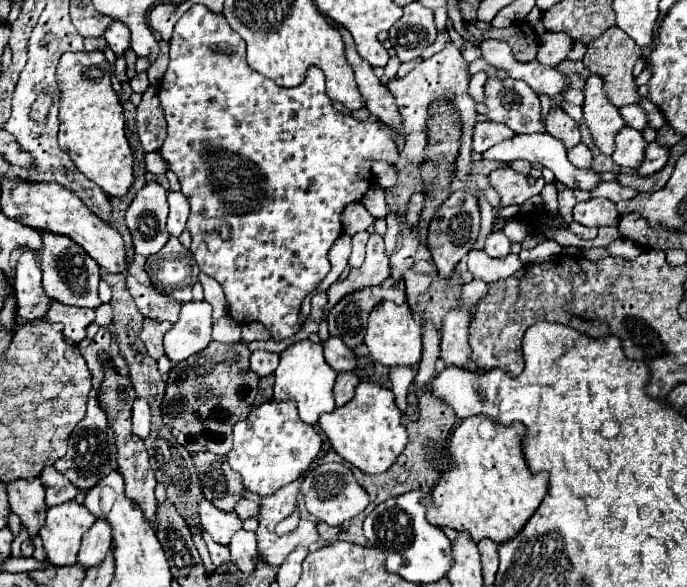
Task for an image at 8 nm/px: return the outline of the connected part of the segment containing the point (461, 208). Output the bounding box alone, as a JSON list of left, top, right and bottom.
[428,190,480,278]

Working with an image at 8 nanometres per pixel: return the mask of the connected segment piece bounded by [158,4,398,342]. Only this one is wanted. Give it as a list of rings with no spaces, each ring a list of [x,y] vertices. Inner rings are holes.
[[[202,4],[192,6],[174,26],[174,34],[170,38],[170,64],[168,64],[164,78],[160,80],[158,98],[160,98],[162,110],[164,110],[164,116],[168,122],[168,136],[160,148],[160,154],[168,162],[168,168],[178,176],[178,180],[182,184],[182,194],[190,202],[190,218],[186,222],[186,230],[192,236],[190,250],[192,250],[200,270],[222,284],[230,318],[234,318],[240,324],[252,324],[252,322],[264,324],[270,330],[272,340],[276,340],[276,342],[294,336],[300,330],[298,312],[300,312],[302,300],[330,272],[328,250],[332,248],[332,244],[336,242],[336,238],[342,232],[340,212],[346,208],[346,204],[360,202],[364,192],[370,188],[370,182],[360,176],[372,176],[370,174],[372,160],[396,162],[396,158],[398,158],[396,144],[390,140],[390,136],[382,136],[382,130],[378,128],[376,120],[358,122],[348,114],[336,112],[332,108],[332,100],[326,96],[326,90],[324,90],[324,74],[316,66],[310,66],[304,82],[294,88],[276,86],[272,80],[266,80],[264,76],[254,72],[246,62],[244,40],[230,28],[230,24],[226,22],[226,18],[222,14],[210,12]]]

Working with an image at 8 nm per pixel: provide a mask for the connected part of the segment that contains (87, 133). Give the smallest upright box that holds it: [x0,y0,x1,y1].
[56,52,134,196]

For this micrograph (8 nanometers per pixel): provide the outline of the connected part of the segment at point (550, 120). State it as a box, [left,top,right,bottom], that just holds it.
[546,108,580,150]

